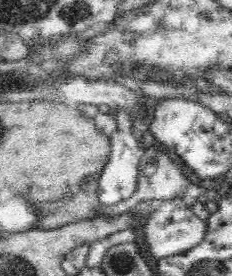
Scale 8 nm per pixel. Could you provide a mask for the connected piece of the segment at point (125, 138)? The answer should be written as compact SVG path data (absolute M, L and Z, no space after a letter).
M118 111L116 122L117 130L110 137L111 149L110 159L103 172L100 174L100 178L97 184L98 199L100 204L105 206L111 206L119 204L127 200L130 196L133 196L135 190L137 190L138 179L140 178L140 163L142 148L141 144L135 140L132 134L132 120L131 111Z

